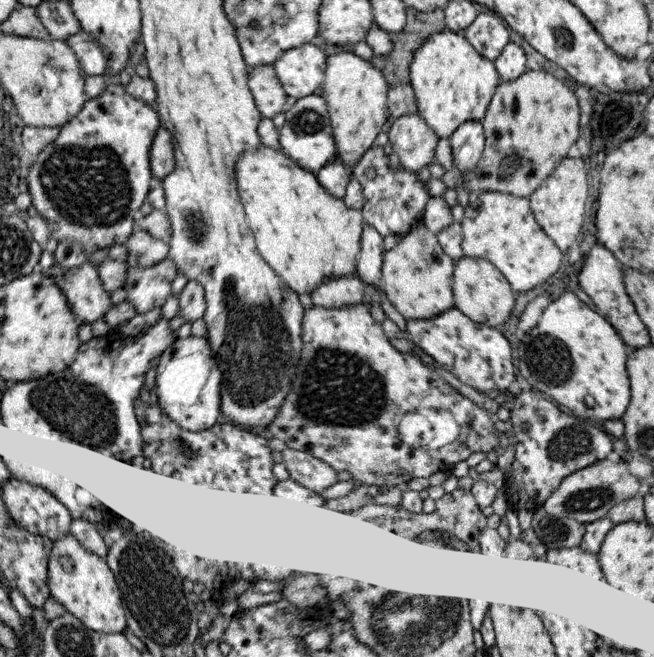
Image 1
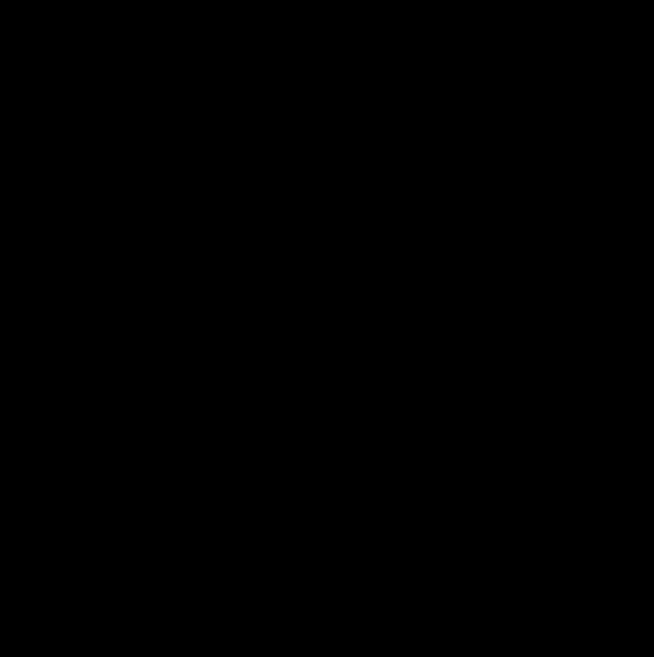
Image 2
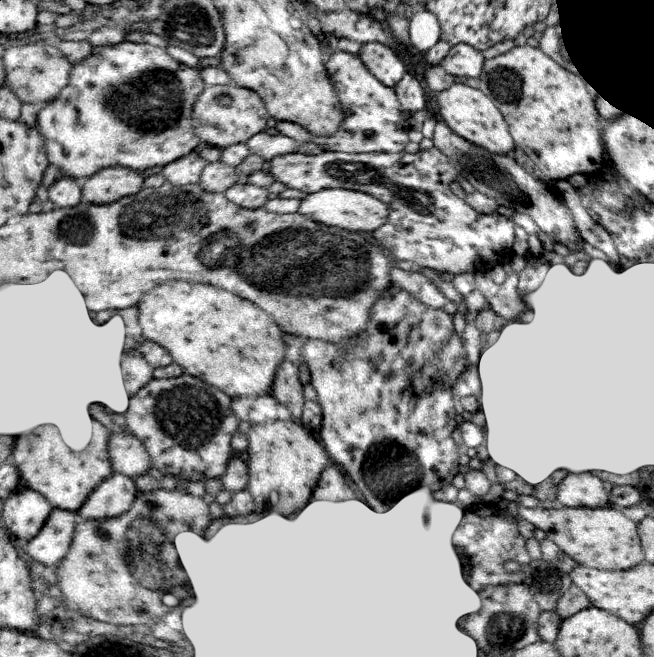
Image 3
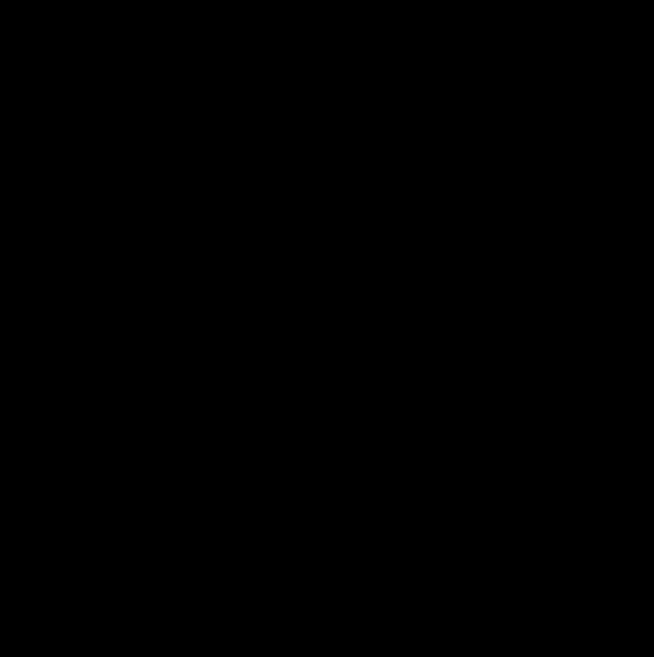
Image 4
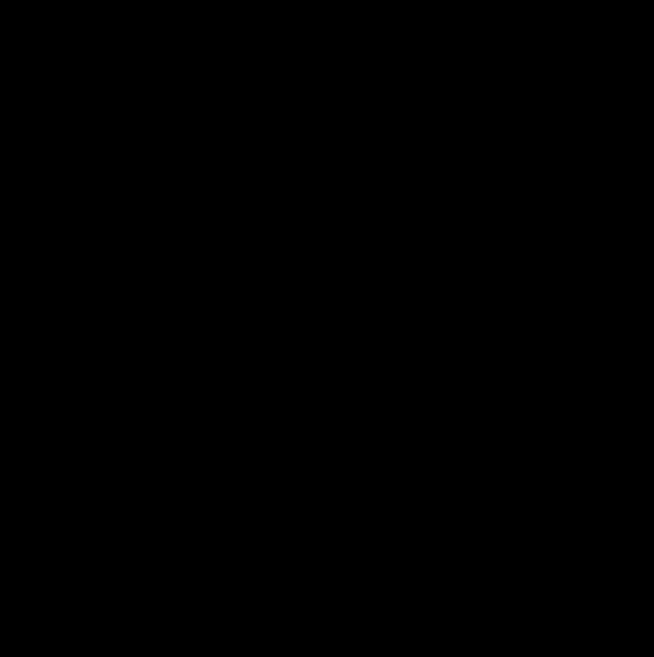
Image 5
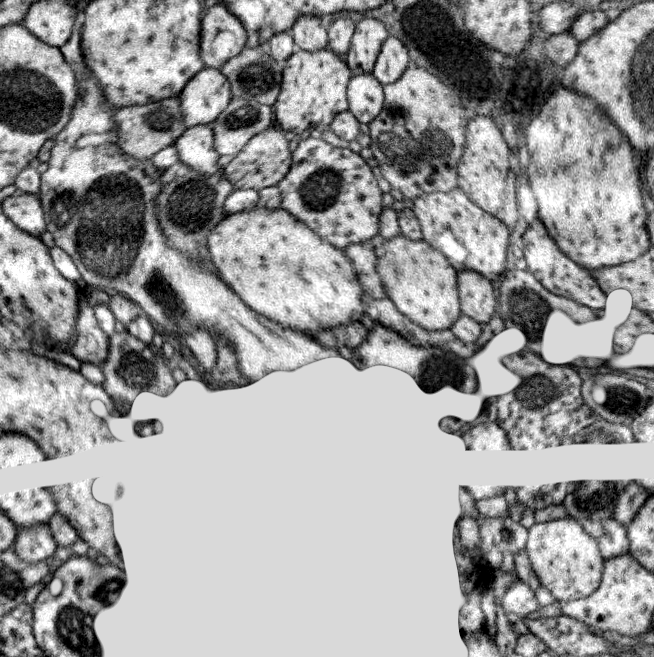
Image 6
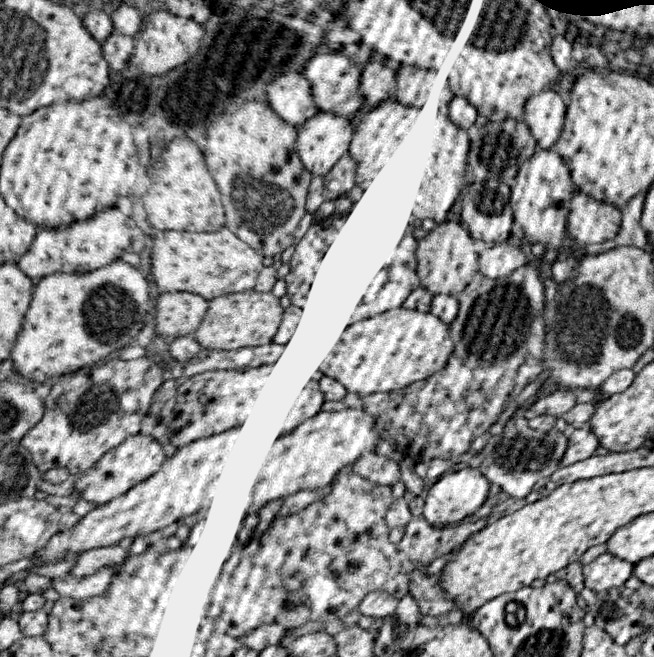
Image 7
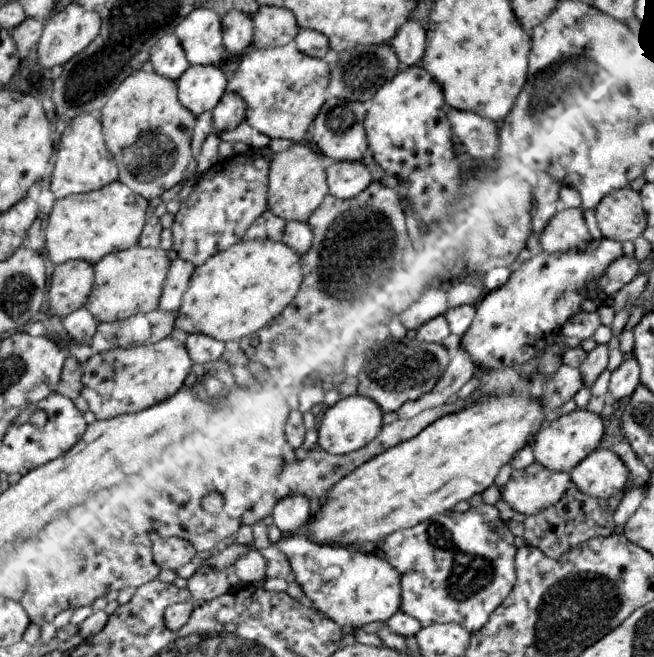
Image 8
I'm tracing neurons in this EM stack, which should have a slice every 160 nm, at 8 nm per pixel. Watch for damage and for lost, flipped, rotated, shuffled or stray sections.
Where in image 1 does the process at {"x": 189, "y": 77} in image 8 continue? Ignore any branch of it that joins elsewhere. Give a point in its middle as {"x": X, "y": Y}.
{"x": 466, "y": 140}

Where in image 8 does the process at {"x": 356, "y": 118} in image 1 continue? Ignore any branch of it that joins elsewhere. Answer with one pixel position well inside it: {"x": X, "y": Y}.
{"x": 299, "y": 184}

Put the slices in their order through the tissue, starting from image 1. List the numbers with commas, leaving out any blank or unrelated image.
1, 3, 6, 7, 8

